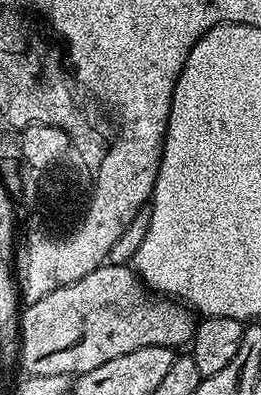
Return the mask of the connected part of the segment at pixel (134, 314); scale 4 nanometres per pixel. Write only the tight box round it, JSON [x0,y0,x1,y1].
[20,263,195,377]

